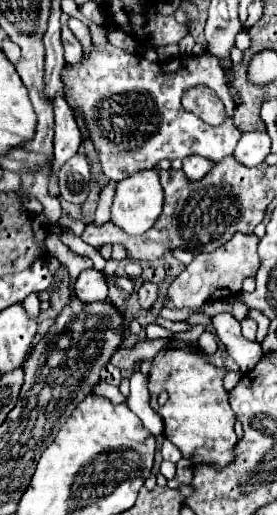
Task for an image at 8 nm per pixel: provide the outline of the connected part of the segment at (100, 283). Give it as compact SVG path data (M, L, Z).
M96 269L82 271L74 289L76 289L76 297L82 303L96 303L108 297L108 283L104 281L104 275Z

